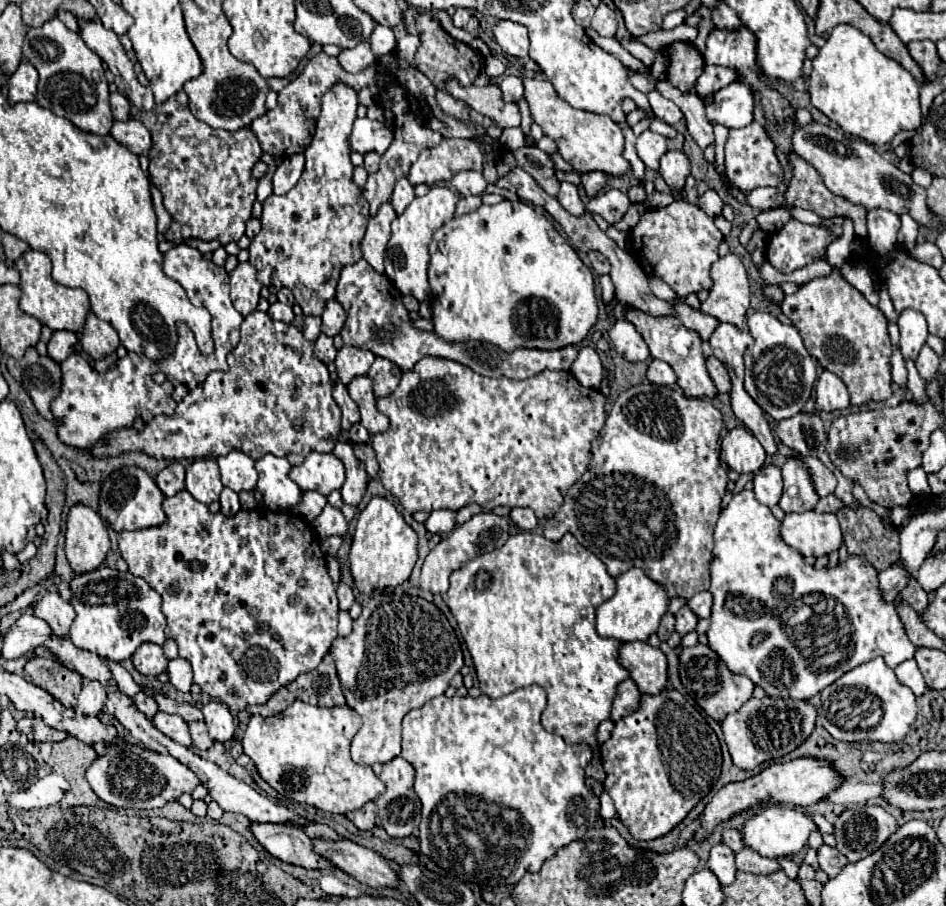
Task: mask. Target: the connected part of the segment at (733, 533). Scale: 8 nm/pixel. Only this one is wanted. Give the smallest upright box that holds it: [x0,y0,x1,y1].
[708,489,916,699]

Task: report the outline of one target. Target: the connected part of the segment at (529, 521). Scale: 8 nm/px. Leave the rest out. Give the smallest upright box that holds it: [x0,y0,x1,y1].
[510,507,538,531]

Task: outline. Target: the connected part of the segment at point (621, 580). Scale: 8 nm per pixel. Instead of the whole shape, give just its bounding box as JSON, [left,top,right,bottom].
[596,569,668,643]

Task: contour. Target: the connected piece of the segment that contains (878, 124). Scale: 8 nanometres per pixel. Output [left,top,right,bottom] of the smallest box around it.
[808,25,920,145]

